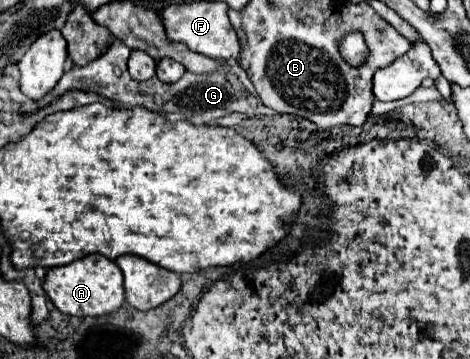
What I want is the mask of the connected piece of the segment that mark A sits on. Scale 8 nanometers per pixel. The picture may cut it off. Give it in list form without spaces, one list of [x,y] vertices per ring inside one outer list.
[[[87,255],[79,261],[47,269],[43,289],[45,289],[45,295],[53,301],[53,305],[61,313],[79,315],[79,317],[99,317],[99,315],[115,313],[125,301],[123,275],[119,273],[119,267],[115,265],[115,261],[103,255]]]

